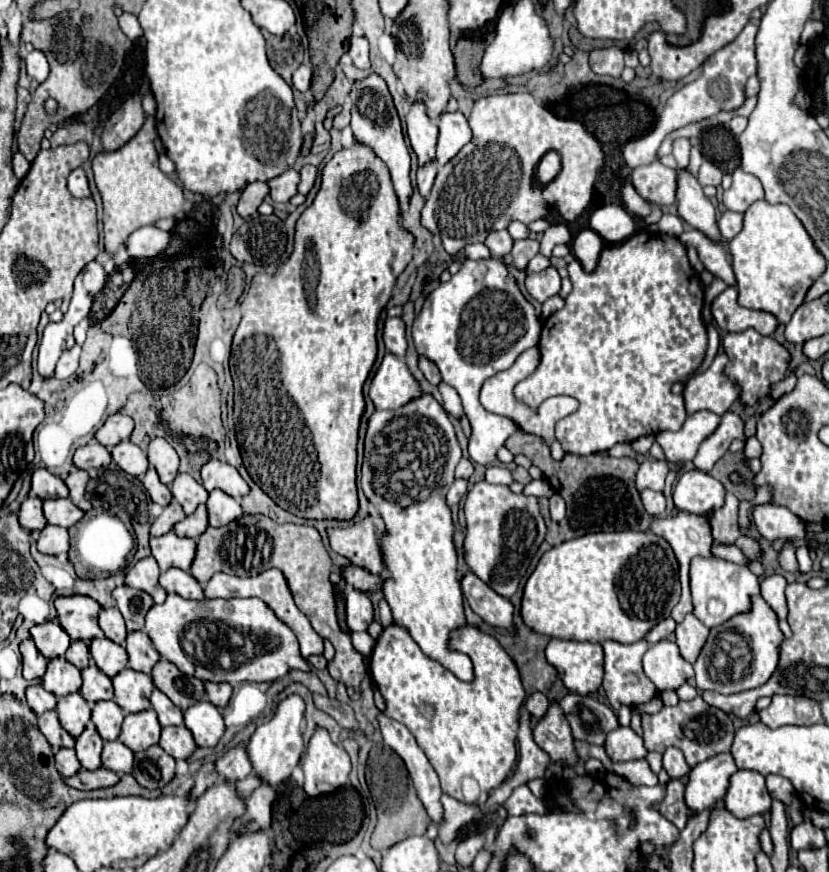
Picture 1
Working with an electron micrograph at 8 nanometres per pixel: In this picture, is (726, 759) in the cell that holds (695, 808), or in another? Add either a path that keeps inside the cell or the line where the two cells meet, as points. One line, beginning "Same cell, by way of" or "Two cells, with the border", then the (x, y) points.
Same cell, by way of (702, 799), (715, 788)

